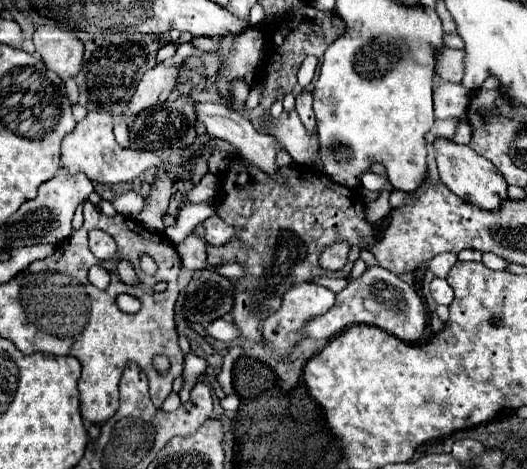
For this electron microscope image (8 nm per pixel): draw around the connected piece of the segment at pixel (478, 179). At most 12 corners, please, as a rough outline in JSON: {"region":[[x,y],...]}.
{"region":[[434,140],[440,180],[498,210],[508,198],[496,166],[470,146]]}

